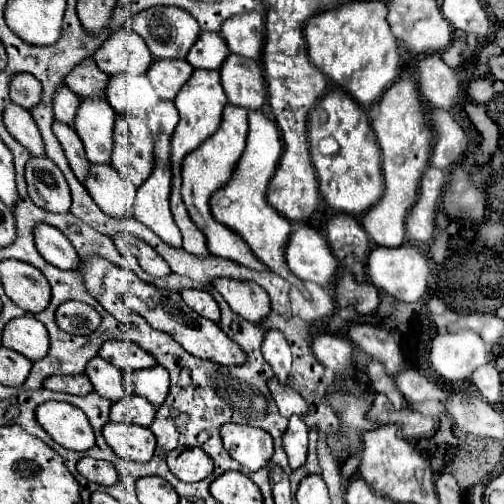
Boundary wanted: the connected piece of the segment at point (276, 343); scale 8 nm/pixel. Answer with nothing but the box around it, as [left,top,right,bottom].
[262,329,292,383]

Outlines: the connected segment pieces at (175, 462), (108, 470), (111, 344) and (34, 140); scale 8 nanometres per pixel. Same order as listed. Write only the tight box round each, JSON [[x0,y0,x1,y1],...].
[[166,447,214,483],[76,457,118,485],[98,339,156,371],[4,103,44,157]]

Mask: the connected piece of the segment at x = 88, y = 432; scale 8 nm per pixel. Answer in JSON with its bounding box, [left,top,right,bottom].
[36,401,94,451]

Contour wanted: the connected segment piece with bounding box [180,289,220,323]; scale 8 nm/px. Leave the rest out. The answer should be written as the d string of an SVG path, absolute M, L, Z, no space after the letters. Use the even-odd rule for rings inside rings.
M182 289L180 291L182 299L188 303L188 307L192 307L198 315L212 319L212 321L220 321L220 309L218 303L214 301L214 297L208 291L202 289Z

